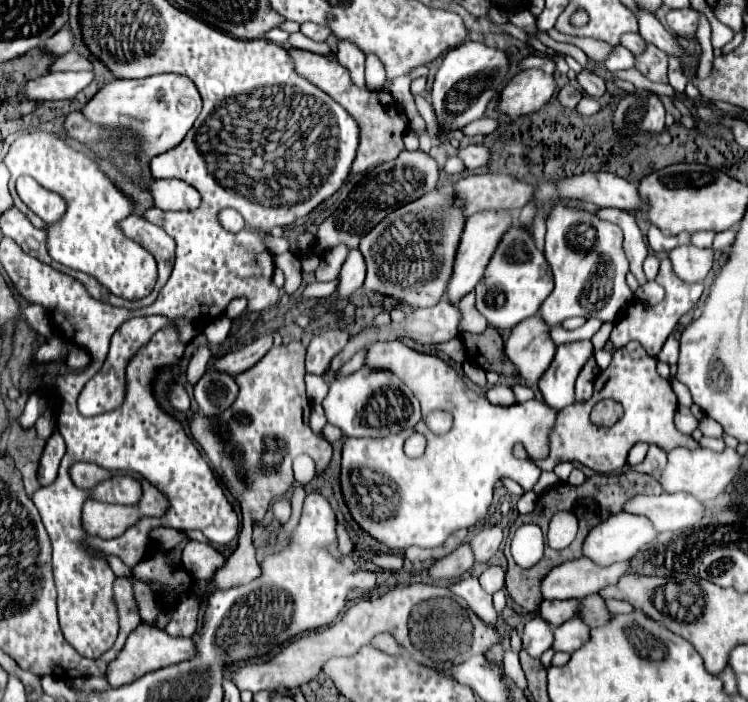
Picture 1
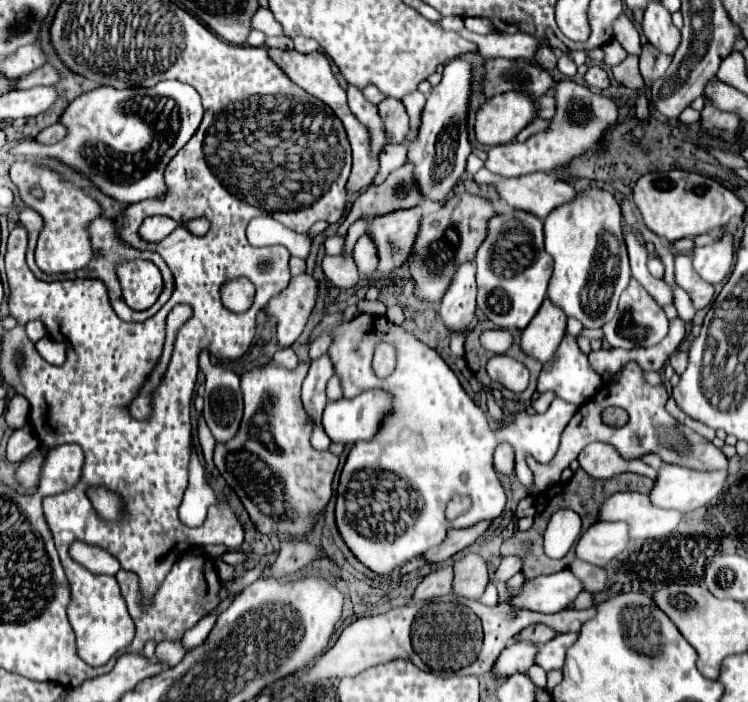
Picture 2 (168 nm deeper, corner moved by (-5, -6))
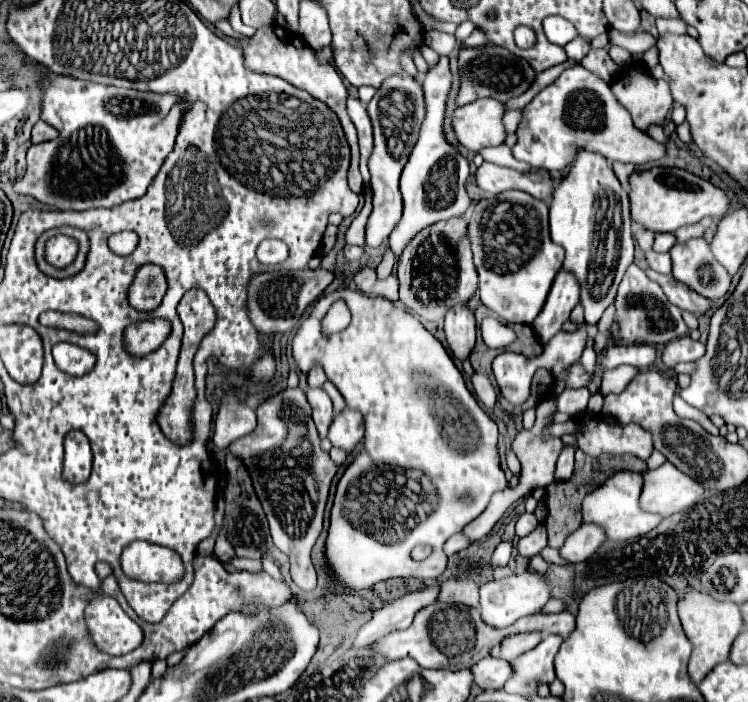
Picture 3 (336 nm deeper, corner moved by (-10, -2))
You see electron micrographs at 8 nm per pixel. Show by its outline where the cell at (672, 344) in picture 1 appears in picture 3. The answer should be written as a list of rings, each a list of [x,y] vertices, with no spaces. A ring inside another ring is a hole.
[[[683,336],[683,338],[677,338],[677,340],[669,342],[663,348],[661,358],[663,358],[665,366],[673,368],[679,362],[695,362],[695,360],[699,360],[703,356],[703,352],[705,352],[703,342],[695,342],[689,336]]]

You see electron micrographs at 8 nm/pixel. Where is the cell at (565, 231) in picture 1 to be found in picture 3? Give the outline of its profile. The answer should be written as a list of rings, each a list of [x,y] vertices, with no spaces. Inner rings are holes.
[[[579,152],[567,178],[553,194],[549,204],[549,224],[551,240],[565,248],[563,270],[571,272],[581,286],[579,302],[585,310],[585,322],[597,324],[601,314],[615,302],[617,286],[633,262],[629,196],[621,188],[607,160],[589,152]]]

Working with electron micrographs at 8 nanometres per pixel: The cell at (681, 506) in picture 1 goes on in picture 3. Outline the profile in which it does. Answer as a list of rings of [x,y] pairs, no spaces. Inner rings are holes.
[[[619,472],[619,474],[611,476],[607,480],[607,484],[603,484],[603,488],[597,488],[595,492],[591,492],[591,496],[587,496],[587,500],[583,500],[583,522],[603,526],[609,540],[629,540],[629,538],[651,532],[655,528],[655,524],[659,524],[663,520],[663,516],[645,512],[639,506],[641,488],[643,488],[643,484],[641,484],[639,474]]]

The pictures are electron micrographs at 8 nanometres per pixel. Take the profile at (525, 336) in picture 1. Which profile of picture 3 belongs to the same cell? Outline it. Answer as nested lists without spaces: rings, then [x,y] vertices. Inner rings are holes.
[[[559,272],[547,296],[547,302],[539,316],[533,320],[531,328],[541,344],[547,344],[557,332],[561,332],[563,324],[569,320],[571,310],[579,302],[579,284],[575,284],[575,276],[567,276],[567,272]]]

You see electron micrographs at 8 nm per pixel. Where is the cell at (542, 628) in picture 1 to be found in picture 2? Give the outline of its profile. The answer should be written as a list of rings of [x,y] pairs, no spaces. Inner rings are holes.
[[[510,642],[494,662],[494,668],[492,668],[494,678],[512,676],[514,672],[528,672],[528,668],[534,664],[534,654],[536,654],[534,644]]]

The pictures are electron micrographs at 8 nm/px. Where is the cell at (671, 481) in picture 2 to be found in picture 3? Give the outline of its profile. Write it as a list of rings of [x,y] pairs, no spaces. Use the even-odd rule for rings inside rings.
[[[671,462],[643,474],[641,508],[671,516],[681,510],[689,510],[705,494],[703,484],[677,470]]]

